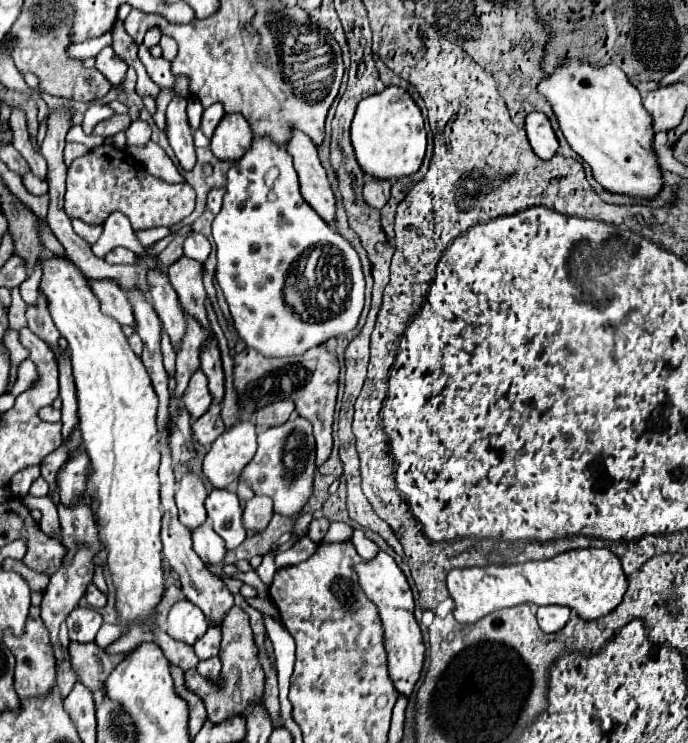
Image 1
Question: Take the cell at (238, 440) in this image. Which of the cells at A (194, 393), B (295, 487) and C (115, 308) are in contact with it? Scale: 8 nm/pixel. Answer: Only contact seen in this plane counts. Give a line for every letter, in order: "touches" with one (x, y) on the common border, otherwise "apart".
A: apart
B: touches (254, 454)
C: apart

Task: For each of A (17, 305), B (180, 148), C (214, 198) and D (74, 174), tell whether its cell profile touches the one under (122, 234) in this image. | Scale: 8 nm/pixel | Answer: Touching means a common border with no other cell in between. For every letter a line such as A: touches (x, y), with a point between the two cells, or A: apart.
A: apart
B: apart
C: apart
D: touches (121, 213)

